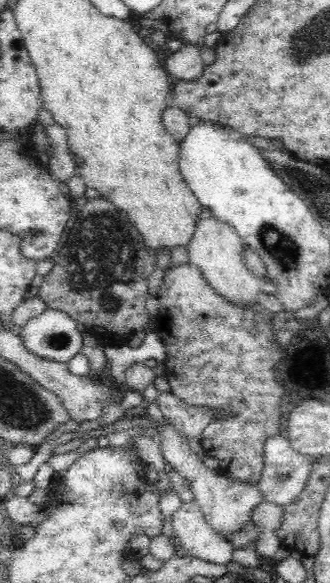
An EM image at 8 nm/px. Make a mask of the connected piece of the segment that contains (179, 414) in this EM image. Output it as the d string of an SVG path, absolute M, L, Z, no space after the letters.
M171 391L158 392L156 402L165 419L186 438L200 438L202 431L216 419L210 408L188 405Z

